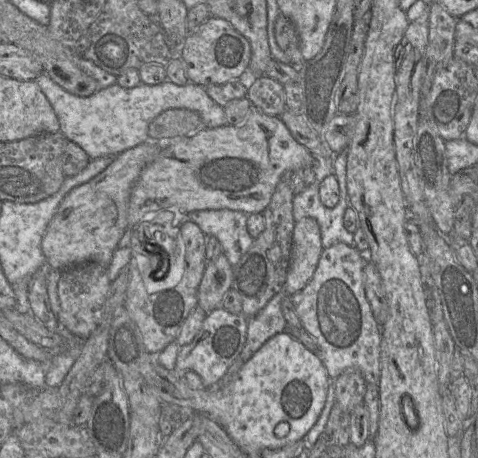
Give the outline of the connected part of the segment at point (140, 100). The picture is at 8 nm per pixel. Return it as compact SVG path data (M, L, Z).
M41 73L35 82L51 104L59 121L59 131L79 145L90 159L117 156L149 140L148 128L154 118L172 108L185 108L198 113L206 128L227 124L224 108L207 94L205 87L188 82L179 86L166 80L160 84L140 83L132 88L113 84L99 88L88 97L73 95L55 83L46 73Z

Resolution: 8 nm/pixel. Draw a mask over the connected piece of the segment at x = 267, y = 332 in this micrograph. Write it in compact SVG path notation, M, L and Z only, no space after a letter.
M284 290L275 294L255 316L248 319L246 341L240 353L243 363L271 337L287 331L287 323L281 309L285 295L287 294Z

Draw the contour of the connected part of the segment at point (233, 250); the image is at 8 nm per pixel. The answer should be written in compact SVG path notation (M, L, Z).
M229 209L201 210L194 219L190 219L206 236L217 238L223 254L232 266L235 266L243 256L238 242L239 223L235 220L240 212Z

